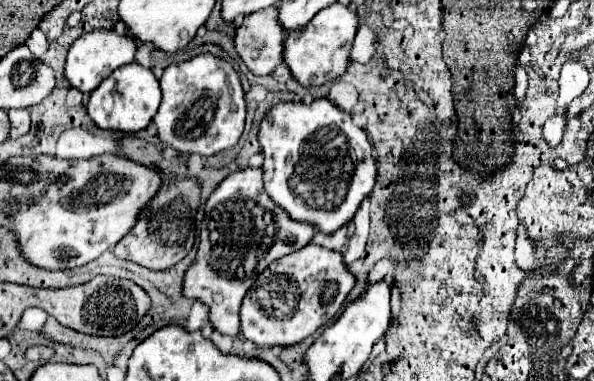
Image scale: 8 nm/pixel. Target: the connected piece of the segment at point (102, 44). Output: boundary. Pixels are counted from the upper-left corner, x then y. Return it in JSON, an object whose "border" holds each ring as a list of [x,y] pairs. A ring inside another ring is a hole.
{"border":[[[96,30],[80,36],[68,50],[64,76],[68,84],[80,92],[92,92],[100,86],[104,78],[108,78],[116,68],[134,62],[136,42],[130,36],[118,36],[114,30]]]}

